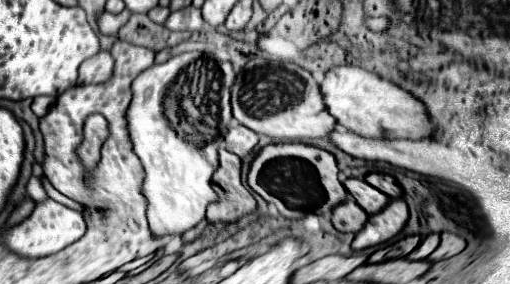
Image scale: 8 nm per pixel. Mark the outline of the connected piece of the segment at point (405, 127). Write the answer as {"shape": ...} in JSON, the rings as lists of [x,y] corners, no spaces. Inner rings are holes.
{"shape":[[[339,65],[327,69],[323,81],[319,83],[323,103],[327,111],[345,129],[365,135],[365,137],[401,137],[401,139],[423,139],[431,137],[435,127],[429,123],[425,105],[417,101],[405,89],[393,85],[391,81],[355,65]]]}

